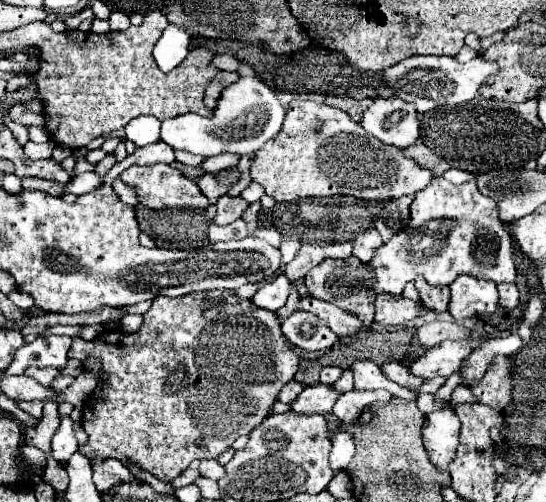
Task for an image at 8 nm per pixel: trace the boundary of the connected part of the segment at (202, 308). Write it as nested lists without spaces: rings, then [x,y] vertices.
[[[210,290],[206,294],[186,294],[186,296],[180,296],[180,298],[168,298],[168,296],[154,298],[152,308],[144,314],[142,328],[136,334],[126,334],[122,330],[108,330],[108,332],[100,334],[96,340],[90,340],[90,342],[86,342],[82,338],[74,338],[72,348],[68,352],[68,358],[84,360],[88,354],[90,356],[98,356],[102,360],[102,372],[100,372],[100,384],[96,386],[96,390],[92,392],[92,398],[84,406],[82,428],[88,434],[88,442],[82,444],[78,448],[78,452],[84,454],[90,462],[94,462],[94,460],[106,460],[106,458],[116,458],[122,464],[134,464],[140,470],[146,470],[146,472],[154,474],[162,482],[172,482],[196,458],[198,460],[218,458],[222,452],[226,452],[232,446],[232,442],[238,436],[246,436],[256,426],[260,426],[260,422],[272,410],[272,406],[274,406],[274,402],[276,402],[278,392],[282,390],[282,386],[286,382],[290,382],[294,378],[294,374],[298,372],[298,362],[300,362],[298,356],[296,356],[296,352],[290,350],[288,340],[284,338],[284,334],[280,330],[280,322],[276,318],[276,314],[252,306],[250,300],[240,300],[230,290],[224,290],[224,292],[222,290]]]

